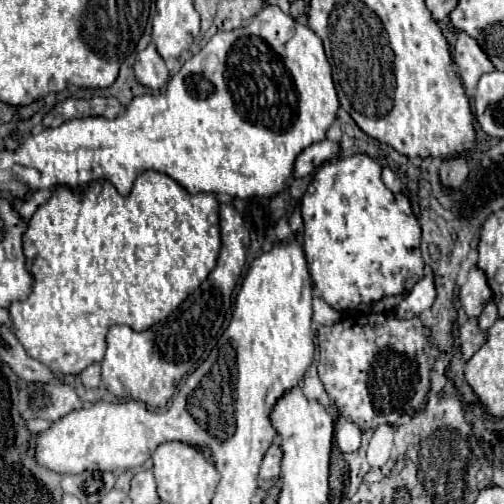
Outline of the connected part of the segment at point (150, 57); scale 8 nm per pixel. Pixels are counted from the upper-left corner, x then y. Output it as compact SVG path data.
M149 43L143 51L139 51L139 55L135 59L135 65L133 65L133 71L135 71L137 81L141 85L153 89L153 91L163 89L169 81L169 71L165 67L165 61L157 53L153 43Z

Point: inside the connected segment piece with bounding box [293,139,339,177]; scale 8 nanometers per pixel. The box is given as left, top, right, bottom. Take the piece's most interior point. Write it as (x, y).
(309, 159)

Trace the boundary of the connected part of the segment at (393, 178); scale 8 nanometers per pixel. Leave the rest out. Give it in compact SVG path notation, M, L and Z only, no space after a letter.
M383 167L383 175L381 177L383 177L383 183L385 183L387 189L391 189L393 193L401 191L401 179L397 177L395 171L391 171L389 167Z

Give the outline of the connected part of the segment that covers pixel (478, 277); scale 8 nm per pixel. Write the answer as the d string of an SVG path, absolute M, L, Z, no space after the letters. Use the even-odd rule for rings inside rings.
M473 267L469 271L469 277L467 277L467 283L459 289L459 303L461 303L461 309L467 313L469 319L473 317L479 317L483 307L493 299L493 293L489 289L489 283L487 283L487 277L483 271L479 271L477 267Z

